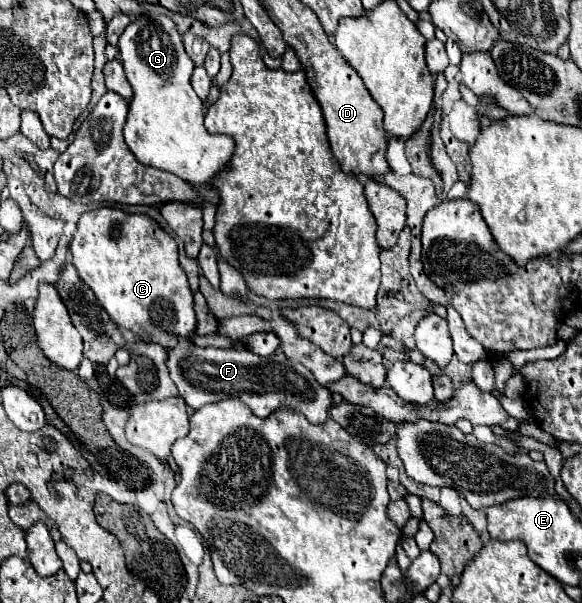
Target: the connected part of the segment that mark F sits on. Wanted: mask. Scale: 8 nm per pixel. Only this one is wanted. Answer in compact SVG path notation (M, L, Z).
M183 339L179 347L173 347L167 353L169 375L179 389L179 395L191 409L201 409L203 405L227 397L239 397L259 417L267 417L273 411L287 407L289 411L303 413L315 425L329 419L329 409L333 405L331 391L325 385L317 383L307 367L287 359L281 349L271 357L259 357L249 349L201 349L191 345L191 339Z

